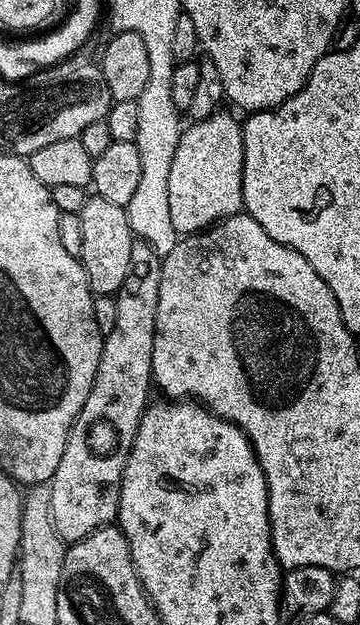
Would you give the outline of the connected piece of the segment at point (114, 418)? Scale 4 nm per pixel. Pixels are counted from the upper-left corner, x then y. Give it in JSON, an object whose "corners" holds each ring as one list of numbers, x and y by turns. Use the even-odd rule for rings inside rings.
{"corners":[[135,240,132,244,132,268,128,280,118,289,118,316,116,332,105,339,102,348,102,363,98,369,98,379,82,409,81,425,90,426,82,435,71,437,60,468,54,473,54,506,52,517,54,527,67,543,73,544,111,525,118,517,118,501,122,492,122,479,126,472,126,461,134,447,142,414,151,401,152,391,152,348,156,332,156,304,160,304,160,280,162,279,163,255,158,254,147,242]]}

